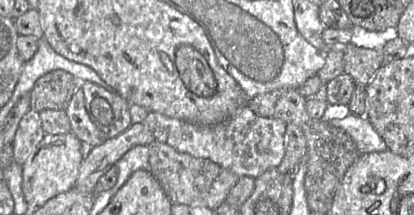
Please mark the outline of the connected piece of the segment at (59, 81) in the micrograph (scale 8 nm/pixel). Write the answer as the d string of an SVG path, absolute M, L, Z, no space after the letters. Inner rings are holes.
M61 69L41 76L30 91L30 108L37 112L45 109L65 110L79 81L69 72Z

